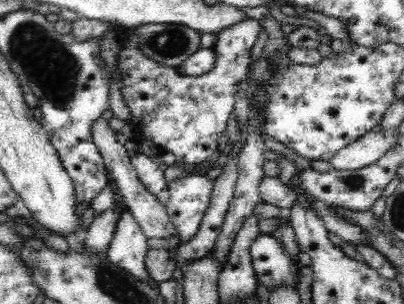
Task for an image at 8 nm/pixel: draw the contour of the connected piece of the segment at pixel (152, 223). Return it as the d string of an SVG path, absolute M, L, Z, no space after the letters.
M99 117L93 125L91 125L91 136L93 142L97 145L99 153L103 156L104 164L108 171L112 172L113 178L119 184L119 192L123 196L123 202L127 204L132 216L140 224L140 228L148 239L158 237L159 239L171 239L171 237L178 237L177 232L173 227L173 222L170 221L166 213L166 206L157 201L156 195L149 193L145 186L138 178L137 172L131 163L131 156L125 150L125 146L117 142L116 132L109 126L109 122L102 117Z

